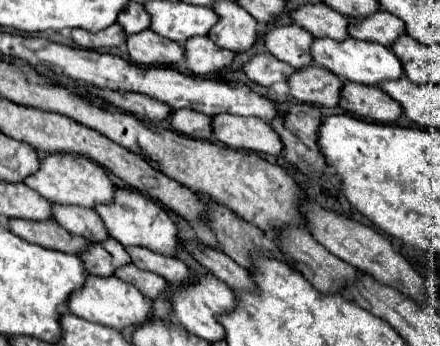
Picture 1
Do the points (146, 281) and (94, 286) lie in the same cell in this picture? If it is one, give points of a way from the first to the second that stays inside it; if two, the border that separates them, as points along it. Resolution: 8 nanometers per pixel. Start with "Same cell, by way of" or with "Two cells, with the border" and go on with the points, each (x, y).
Two cells, with the border (114, 275), (120, 280), (124, 280), (124, 282), (138, 288), (152, 302)

